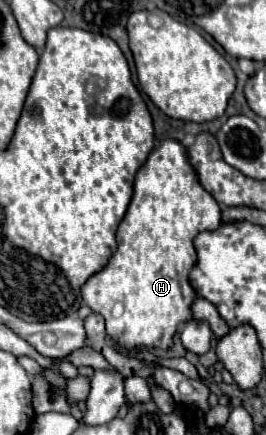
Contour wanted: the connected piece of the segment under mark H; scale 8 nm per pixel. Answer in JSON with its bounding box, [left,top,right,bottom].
[81,139,221,349]

